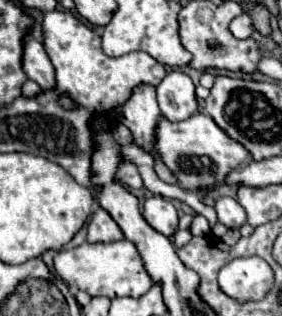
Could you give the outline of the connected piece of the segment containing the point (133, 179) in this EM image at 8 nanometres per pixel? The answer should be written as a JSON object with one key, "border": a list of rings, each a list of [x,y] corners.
{"border":[[[123,162],[123,164],[119,166],[117,180],[119,180],[123,186],[127,186],[127,188],[141,188],[141,186],[143,186],[137,168],[135,168],[133,164],[127,164],[127,162]]]}

